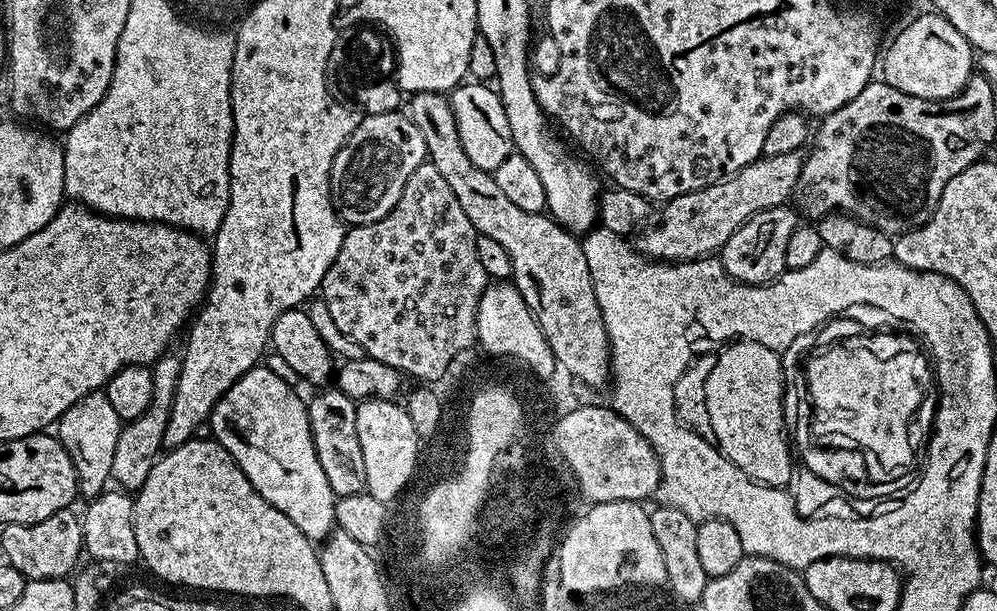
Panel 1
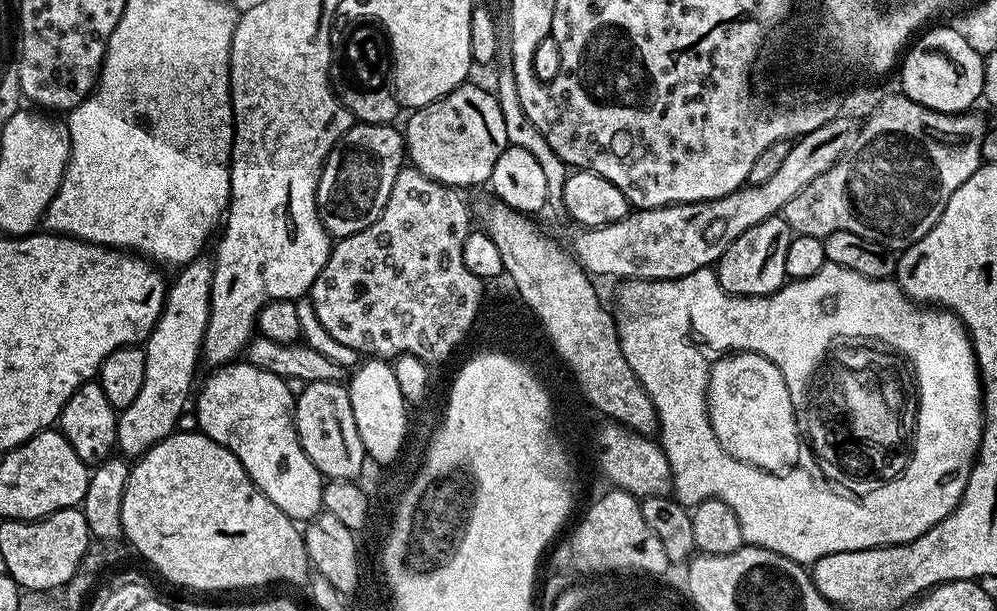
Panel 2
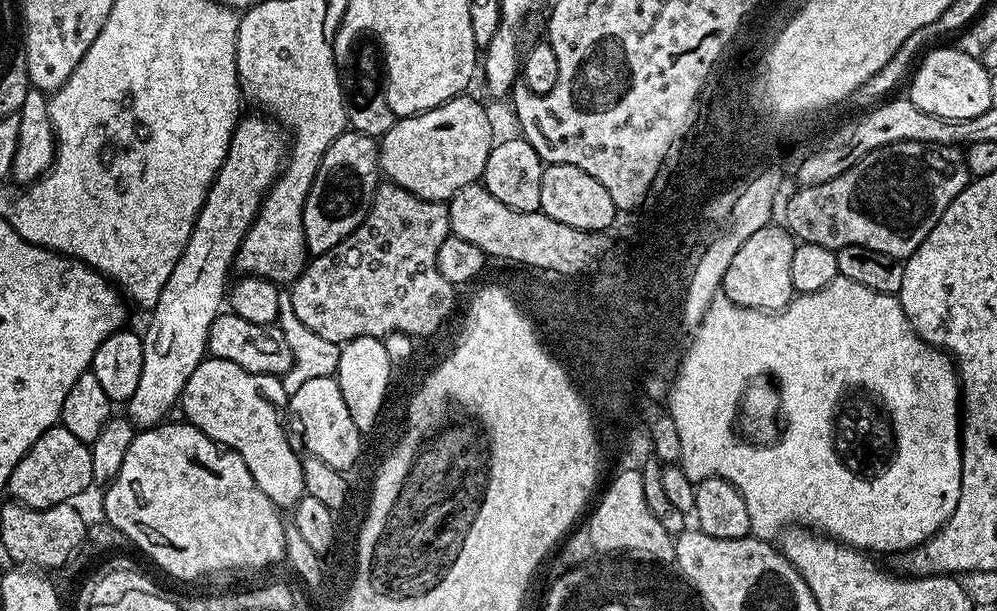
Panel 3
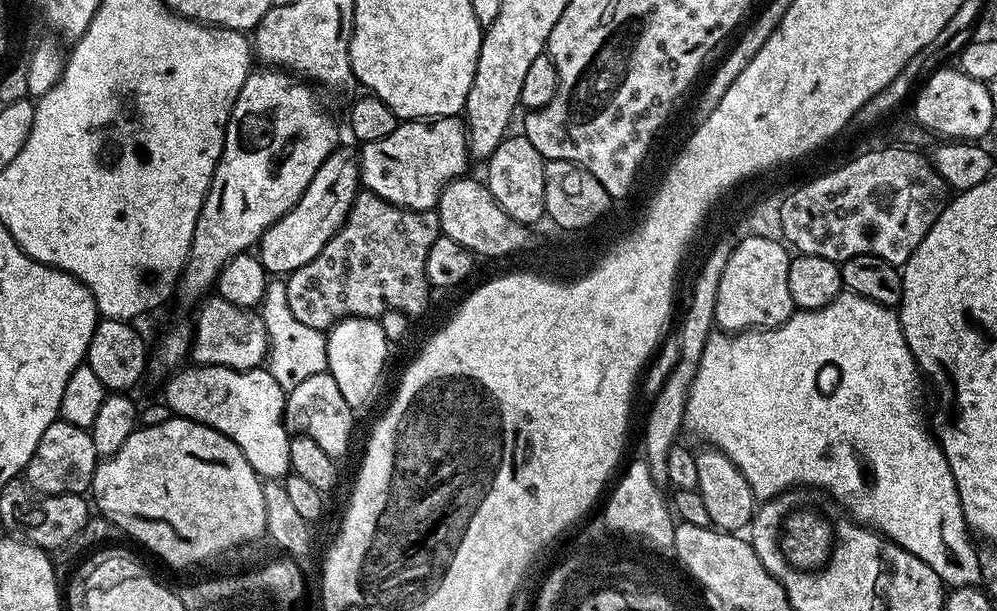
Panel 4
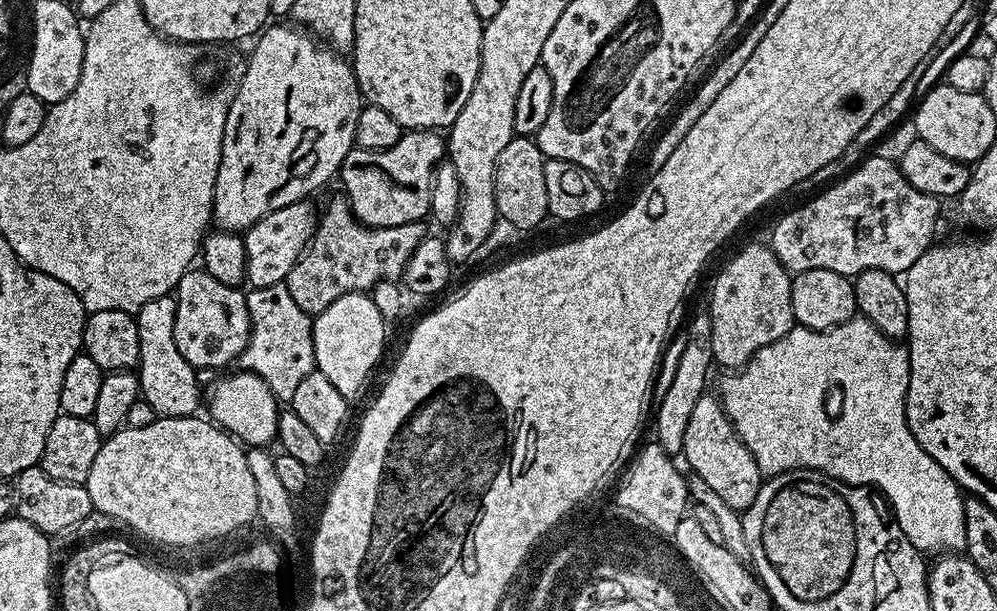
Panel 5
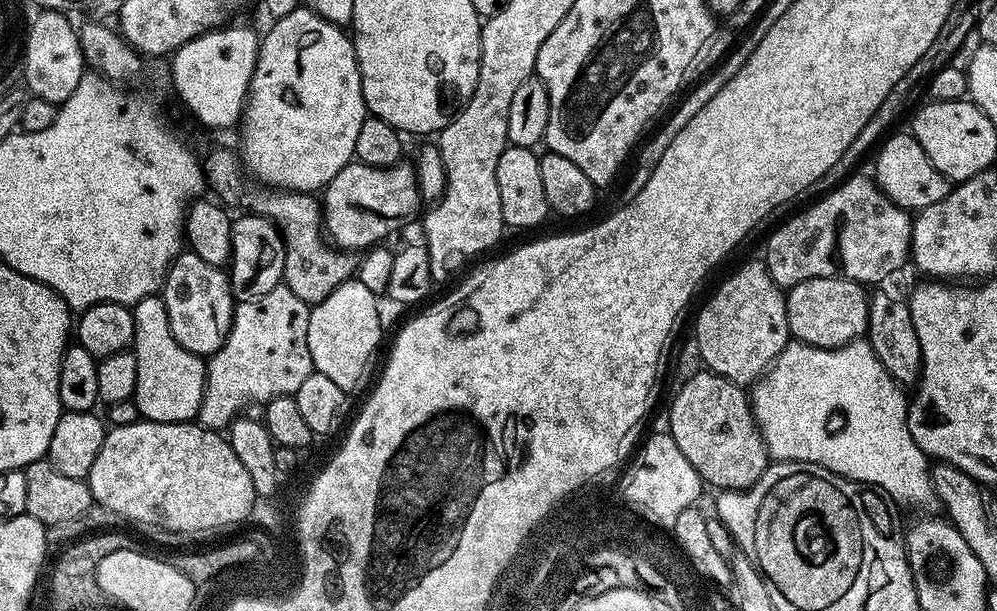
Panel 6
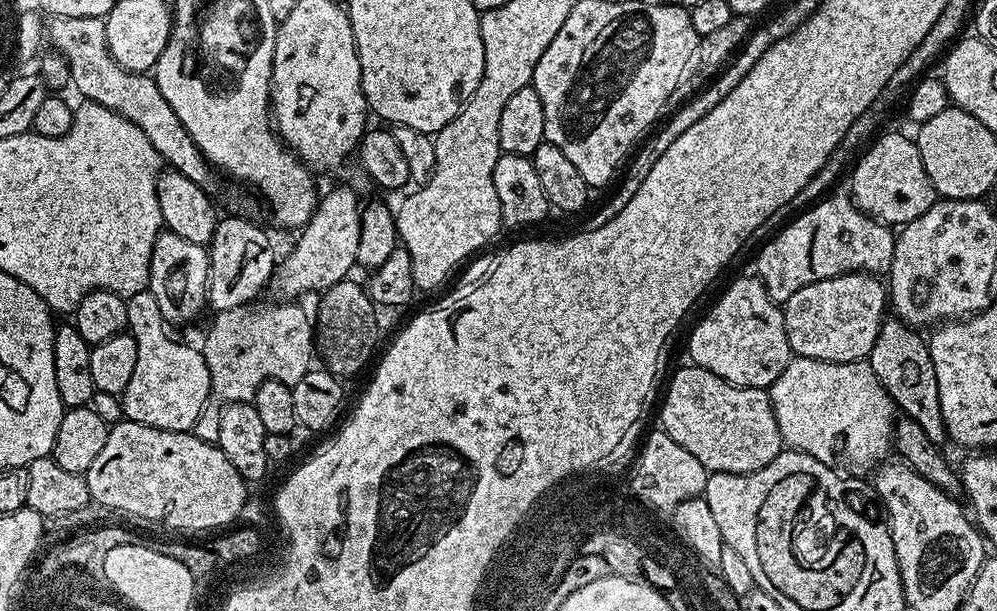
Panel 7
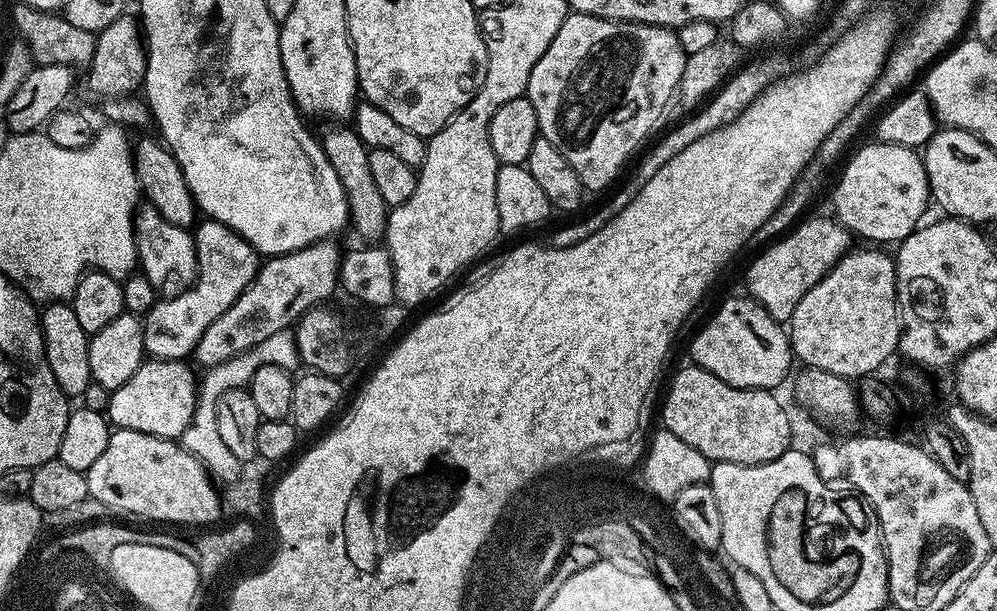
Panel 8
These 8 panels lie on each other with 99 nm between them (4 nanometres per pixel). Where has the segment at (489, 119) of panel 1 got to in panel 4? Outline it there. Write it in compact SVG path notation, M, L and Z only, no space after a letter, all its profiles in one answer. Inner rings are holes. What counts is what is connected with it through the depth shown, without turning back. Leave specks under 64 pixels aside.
M438 116L430 120L406 120L397 123L394 134L386 138L378 138L369 144L360 144L358 150L360 150L358 163L361 185L378 198L415 212L435 209L445 184L465 175L469 171L468 164L470 165L466 125L463 119L454 116Z

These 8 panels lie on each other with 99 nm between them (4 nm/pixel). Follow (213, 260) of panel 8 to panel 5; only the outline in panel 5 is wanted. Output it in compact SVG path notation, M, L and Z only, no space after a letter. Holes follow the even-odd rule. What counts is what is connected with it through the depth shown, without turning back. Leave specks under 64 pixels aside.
M299 200L296 204L282 206L282 210L266 214L266 218L254 222L254 226L243 233L246 246L246 280L252 288L274 286L287 281L290 270L300 261L300 256L316 232L318 212L310 205L308 200Z

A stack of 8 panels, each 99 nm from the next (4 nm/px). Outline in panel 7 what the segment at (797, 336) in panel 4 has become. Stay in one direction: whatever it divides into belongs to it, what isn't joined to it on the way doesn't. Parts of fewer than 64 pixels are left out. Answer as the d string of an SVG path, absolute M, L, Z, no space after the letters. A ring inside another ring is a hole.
M796 356L789 360L786 370L782 370L780 377L773 382L770 395L780 439L791 451L805 452L829 466L837 463L836 456L844 455L850 463L869 469L887 461L893 451L892 431L896 428L898 409L874 370L864 360L822 362Z

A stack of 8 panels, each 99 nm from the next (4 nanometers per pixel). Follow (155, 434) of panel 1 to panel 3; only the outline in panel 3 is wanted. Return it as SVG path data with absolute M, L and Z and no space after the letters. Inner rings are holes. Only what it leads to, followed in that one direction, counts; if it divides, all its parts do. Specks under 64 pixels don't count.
M264 114L245 115L239 121L232 135L226 158L214 178L208 191L206 202L194 222L194 230L182 250L182 258L174 262L174 271L170 274L158 302L150 310L148 329L143 329L142 378L134 389L134 398L126 405L126 415L137 429L155 428L169 419L168 411L175 409L180 402L180 395L194 370L206 359L210 326L221 315L226 304L226 285L229 283L228 271L234 268L236 251L246 238L250 226L256 221L256 215L264 201L264 195L272 187L286 163L286 132L275 120Z

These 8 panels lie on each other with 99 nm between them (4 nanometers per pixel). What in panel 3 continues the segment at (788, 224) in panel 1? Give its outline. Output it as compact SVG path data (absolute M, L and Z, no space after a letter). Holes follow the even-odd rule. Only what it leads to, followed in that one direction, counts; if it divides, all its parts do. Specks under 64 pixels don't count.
M767 226L751 234L739 246L726 269L722 289L723 299L743 308L757 308L763 312L774 312L785 308L792 301L794 289L790 278L790 262L794 259L797 241L784 226Z

